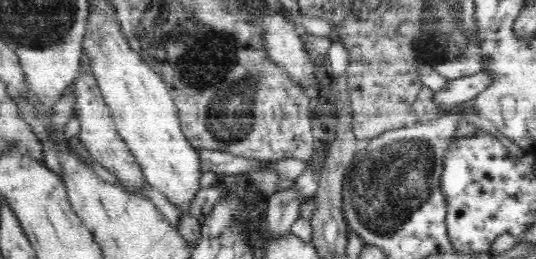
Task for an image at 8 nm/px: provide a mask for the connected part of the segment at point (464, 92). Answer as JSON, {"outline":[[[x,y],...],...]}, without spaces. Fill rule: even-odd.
{"outline":[[[482,71],[474,75],[464,76],[455,80],[450,80],[442,91],[434,93],[434,100],[438,104],[448,106],[453,103],[464,103],[470,98],[476,97],[489,84],[489,75]]]}

